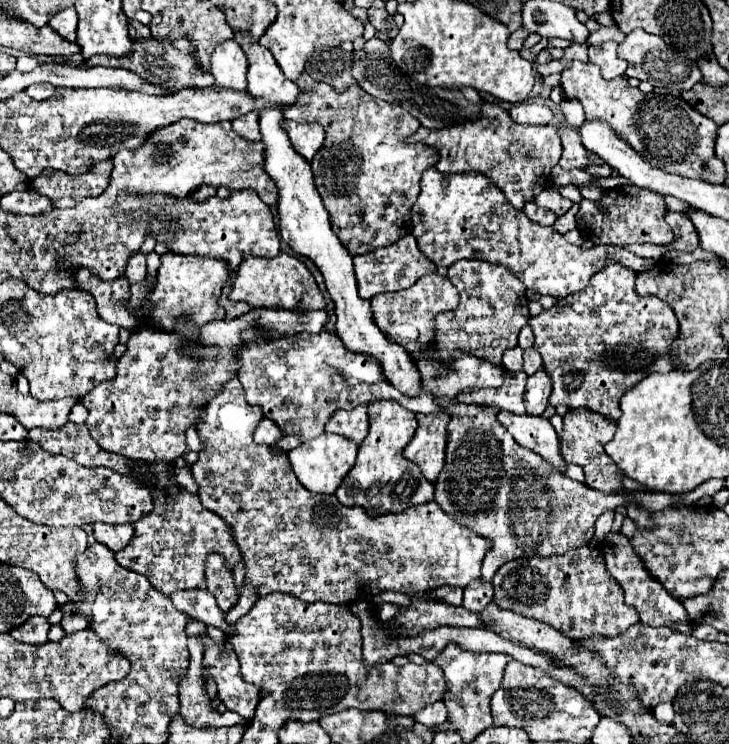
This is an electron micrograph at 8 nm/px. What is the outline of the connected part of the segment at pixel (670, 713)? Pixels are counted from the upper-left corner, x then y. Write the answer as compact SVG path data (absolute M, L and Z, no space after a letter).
M663 703L663 705L657 705L657 709L653 711L653 715L655 715L655 719L659 723L671 725L673 723L673 717L675 717L675 709L673 709L671 703Z

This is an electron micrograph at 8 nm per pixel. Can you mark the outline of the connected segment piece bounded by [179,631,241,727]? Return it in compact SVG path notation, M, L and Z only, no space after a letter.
M207 631L201 635L189 637L189 641L187 641L187 647L191 653L191 663L189 663L187 675L179 683L179 701L181 701L179 713L187 719L187 723L197 725L197 727L237 725L237 723L241 723L241 717L231 711L225 711L225 713L213 711L211 697L205 691L205 681L201 675L205 641L209 641Z

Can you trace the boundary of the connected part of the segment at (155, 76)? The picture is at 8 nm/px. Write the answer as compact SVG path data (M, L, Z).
M153 37L145 39L145 41L133 41L133 55L131 57L93 57L91 61L83 61L81 67L95 67L95 65L103 65L103 67L123 67L129 71L135 71L137 75L141 75L145 81L153 83L153 85L161 85L167 89L183 89L189 85L195 87L211 87L215 83L215 79L211 77L211 73L205 73L199 69L195 57L193 57L193 45L187 39L179 39L175 43L157 43Z

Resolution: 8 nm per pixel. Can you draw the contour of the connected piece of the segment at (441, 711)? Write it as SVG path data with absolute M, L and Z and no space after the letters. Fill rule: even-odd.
M437 701L433 705L427 705L425 709L415 713L415 719L427 727L437 727L443 725L447 721L447 709L443 705L443 701Z

